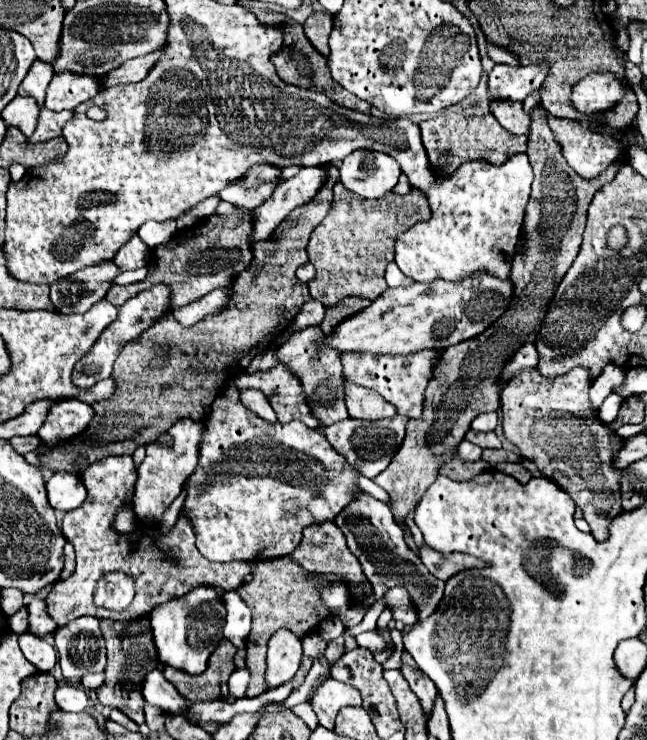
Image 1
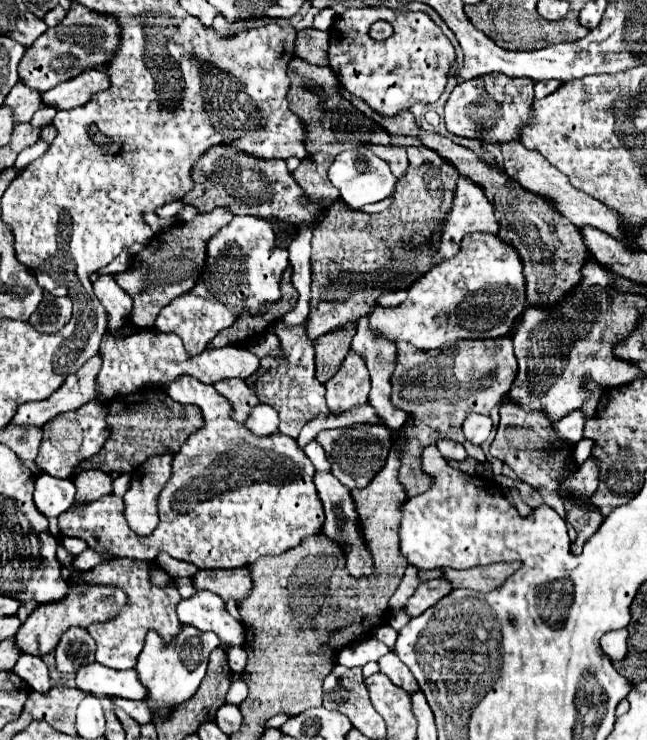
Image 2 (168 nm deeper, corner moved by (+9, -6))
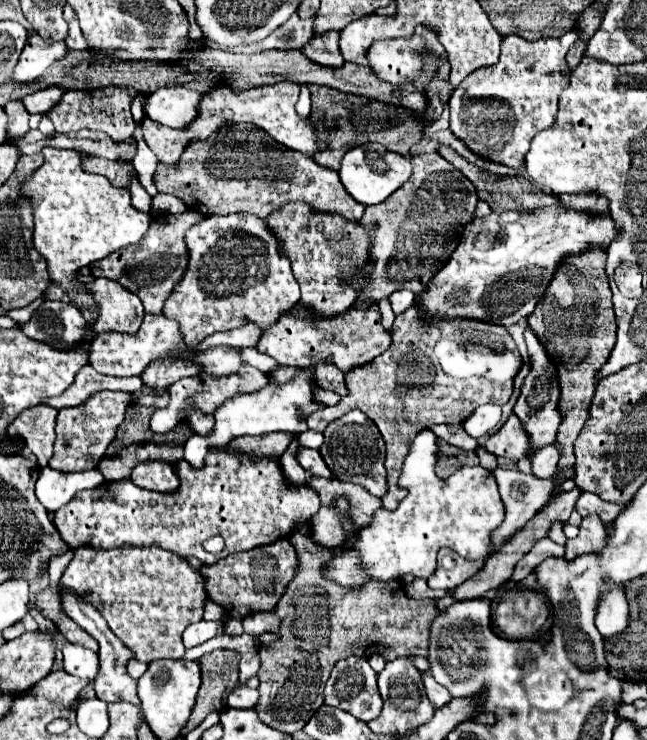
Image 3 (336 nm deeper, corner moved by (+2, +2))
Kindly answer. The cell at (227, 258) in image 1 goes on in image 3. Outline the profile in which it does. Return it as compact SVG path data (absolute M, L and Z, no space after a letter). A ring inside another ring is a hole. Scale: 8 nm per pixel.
M190 209L180 215L164 213L164 215L156 215L156 219L152 217L152 225L138 245L124 247L124 249L90 265L94 277L106 277L106 279L118 281L128 291L140 295L146 313L158 315L162 311L164 301L168 299L170 291L174 289L174 285L182 279L182 275L186 271L188 247L186 247L184 235L190 227L198 225L202 217L204 217L202 213L190 211Z

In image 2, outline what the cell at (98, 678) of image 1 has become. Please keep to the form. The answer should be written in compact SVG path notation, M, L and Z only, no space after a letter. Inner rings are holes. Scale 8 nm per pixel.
M89 663L75 673L75 685L95 697L123 697L133 701L143 701L143 685L139 683L133 669L119 671L103 667L99 663Z

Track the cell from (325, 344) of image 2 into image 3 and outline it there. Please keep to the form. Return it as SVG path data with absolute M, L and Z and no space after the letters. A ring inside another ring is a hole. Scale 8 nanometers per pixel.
M324 361L324 363L318 363L316 365L316 379L320 383L320 387L324 389L330 389L338 395L344 395L346 393L346 387L344 387L344 375L338 367L334 367L334 363L330 361Z

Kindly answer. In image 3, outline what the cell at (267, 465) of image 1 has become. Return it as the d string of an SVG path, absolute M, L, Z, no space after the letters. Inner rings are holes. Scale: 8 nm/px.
M210 449L204 461L204 467L190 467L190 463L176 463L176 473L180 473L180 485L172 493L156 493L148 489L136 487L130 479L102 483L100 487L86 489L74 495L74 499L56 511L54 525L62 539L70 547L98 547L98 549L114 549L122 545L132 547L150 547L158 545L166 551L172 551L180 557L198 557L204 565L212 565L222 557L244 553L262 545L276 543L292 533L296 523L308 523L320 507L318 491L310 491L304 485L292 485L282 471L280 459L246 459L244 455L234 455L234 451L214 451ZM222 535L226 547L220 553L208 553L202 549L202 543L212 537Z

